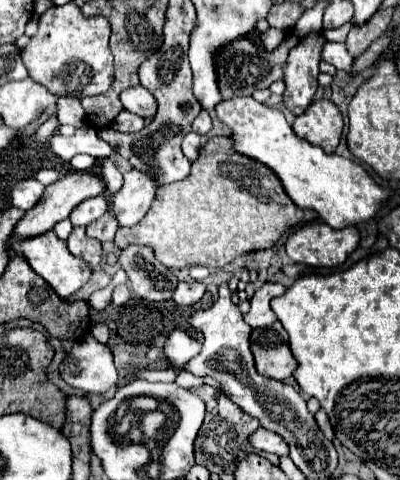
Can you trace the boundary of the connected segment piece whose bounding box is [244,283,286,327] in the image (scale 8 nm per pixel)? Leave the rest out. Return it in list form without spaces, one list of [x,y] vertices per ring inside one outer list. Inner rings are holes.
[[[264,283],[250,299],[250,311],[244,315],[244,321],[250,327],[266,327],[266,325],[274,323],[276,315],[270,309],[270,301],[272,301],[272,297],[282,295],[284,291],[286,291],[286,287],[282,283]]]

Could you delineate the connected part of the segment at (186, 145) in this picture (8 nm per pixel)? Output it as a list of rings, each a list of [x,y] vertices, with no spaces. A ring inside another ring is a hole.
[[[188,133],[186,139],[182,141],[182,151],[184,151],[184,155],[186,155],[190,161],[194,161],[194,159],[198,157],[198,149],[200,149],[200,137],[198,137],[196,133]]]

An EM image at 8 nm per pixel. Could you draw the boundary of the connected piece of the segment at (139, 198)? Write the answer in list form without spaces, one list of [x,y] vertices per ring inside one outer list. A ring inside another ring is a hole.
[[[128,169],[124,173],[122,189],[112,197],[112,211],[118,219],[118,225],[130,227],[138,223],[150,209],[158,183],[138,169]]]

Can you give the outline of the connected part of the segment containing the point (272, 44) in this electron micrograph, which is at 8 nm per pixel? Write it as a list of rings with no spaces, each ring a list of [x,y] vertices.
[[[270,27],[266,33],[262,33],[262,43],[264,43],[264,47],[266,47],[268,51],[276,49],[276,47],[282,43],[282,39],[284,39],[284,33],[278,31],[278,29],[272,29],[272,27]]]

